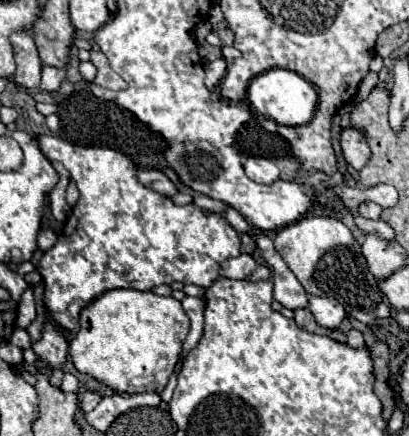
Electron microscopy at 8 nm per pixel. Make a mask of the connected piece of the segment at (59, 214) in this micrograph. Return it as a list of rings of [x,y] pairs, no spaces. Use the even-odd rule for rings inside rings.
[[[53,162],[53,168],[59,174],[59,182],[55,184],[55,188],[53,188],[51,196],[49,196],[51,198],[51,210],[53,210],[55,220],[65,222],[67,216],[69,216],[69,212],[71,212],[71,208],[65,202],[65,188],[69,186],[69,172],[65,170],[65,166],[61,162]]]

